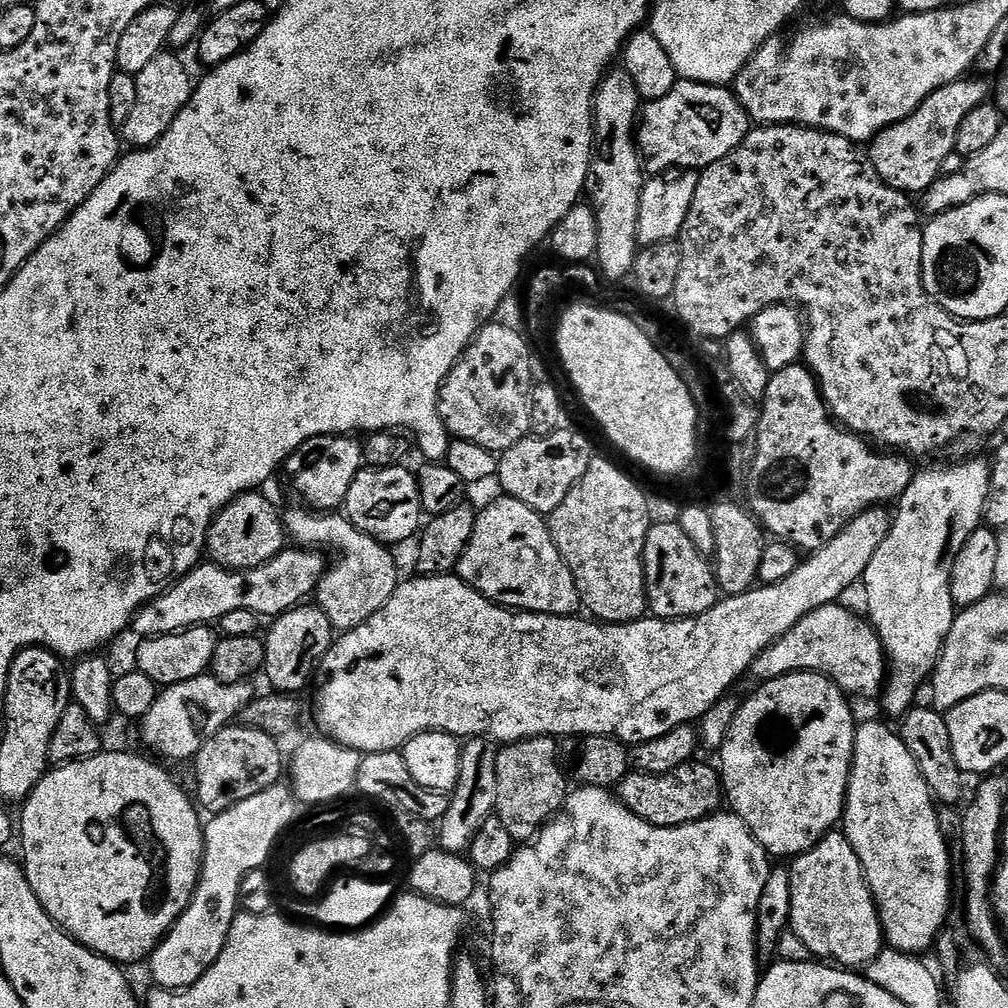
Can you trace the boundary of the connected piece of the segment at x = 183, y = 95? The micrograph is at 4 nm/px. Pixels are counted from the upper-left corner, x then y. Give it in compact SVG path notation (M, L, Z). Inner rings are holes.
M165 50L154 58L154 62L146 65L136 77L138 86L138 102L134 102L134 110L130 118L122 125L122 140L129 149L139 150L158 143L162 134L170 130L170 122L178 118L178 114L186 106L192 96L194 76L188 73L188 68L171 51Z

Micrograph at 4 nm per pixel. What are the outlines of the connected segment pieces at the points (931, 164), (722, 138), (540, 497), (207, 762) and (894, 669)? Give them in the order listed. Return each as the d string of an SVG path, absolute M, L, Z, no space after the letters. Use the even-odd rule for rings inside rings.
M961 78L934 90L910 118L882 130L870 142L872 149L866 155L872 161L874 170L885 182L905 194L923 194L942 175L942 164L955 153L955 139L962 120L975 107L982 106L989 99L990 88L983 79Z
M677 79L674 90L643 105L636 142L648 174L669 170L703 170L726 158L748 136L750 121L733 91L718 84Z
M568 426L561 427L558 432L549 436L529 435L510 446L499 457L498 481L503 495L512 496L518 502L530 506L541 514L550 514L558 506L562 506L562 498L570 494L570 490L583 478L588 463L594 458L594 452L588 440L580 432L571 432Z
M229 726L214 734L194 757L195 803L208 814L225 812L238 802L246 802L246 798L254 798L254 794L262 794L262 790L281 783L280 775L286 772L286 756L280 753L280 744L275 736L243 726Z
M987 459L964 460L961 464L944 464L941 468L917 471L908 489L900 495L900 513L895 513L891 530L886 534L882 546L878 546L874 558L870 558L870 566L866 566L862 577L862 589L868 595L866 616L880 635L885 657L890 661L890 675L882 689L884 712L888 716L902 718L914 707L920 683L923 680L925 683L931 677L946 642L946 634L950 634L950 626L958 611L950 594L952 563L958 550L966 546L966 538L970 538L970 534L981 527L991 473Z

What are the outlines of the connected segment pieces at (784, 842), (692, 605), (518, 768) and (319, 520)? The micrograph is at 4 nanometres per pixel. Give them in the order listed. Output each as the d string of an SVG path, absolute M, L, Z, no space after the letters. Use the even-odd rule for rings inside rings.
M792 672L759 686L749 700L741 703L730 734L726 734L726 742L720 748L720 781L724 783L727 807L746 822L769 857L795 858L809 852L843 821L858 720L852 717L850 700L843 690L816 672Z
M653 523L648 530L646 546L644 547L644 585L648 595L648 612L657 620L694 620L697 616L706 614L715 606L718 599L716 573L713 565L706 561L705 553L696 549L694 542L686 538L679 523Z
M532 736L528 740L508 742L497 751L498 798L495 815L511 834L513 841L524 842L560 811L566 787L560 760L556 757L557 741L551 736Z
M304 506L299 507L283 511L285 535L297 547L328 550L338 557L321 576L314 593L315 603L326 614L335 631L356 629L390 600L400 583L398 566L391 554L393 551L359 531L341 513L318 513Z

